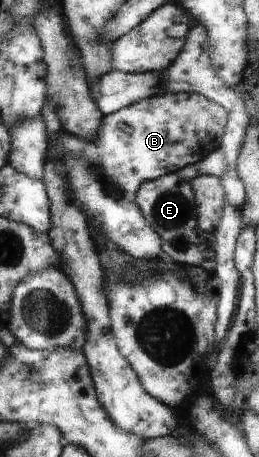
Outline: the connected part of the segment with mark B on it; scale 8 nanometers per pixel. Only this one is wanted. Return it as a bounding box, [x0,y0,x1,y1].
[52,91,227,261]

